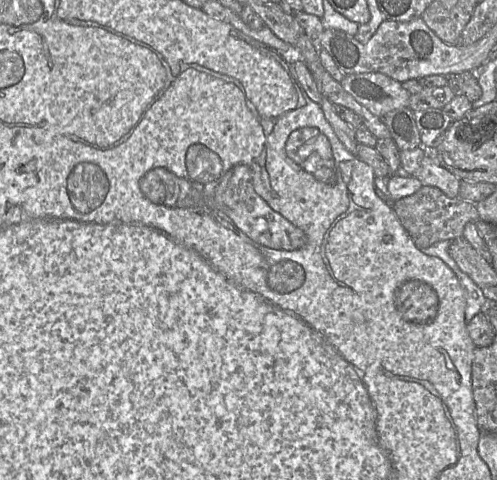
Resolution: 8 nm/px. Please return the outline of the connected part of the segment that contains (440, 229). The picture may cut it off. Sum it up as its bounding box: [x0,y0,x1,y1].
[391,186,480,249]

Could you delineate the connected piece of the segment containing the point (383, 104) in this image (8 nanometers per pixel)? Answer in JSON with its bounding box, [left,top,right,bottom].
[340,72,411,117]

